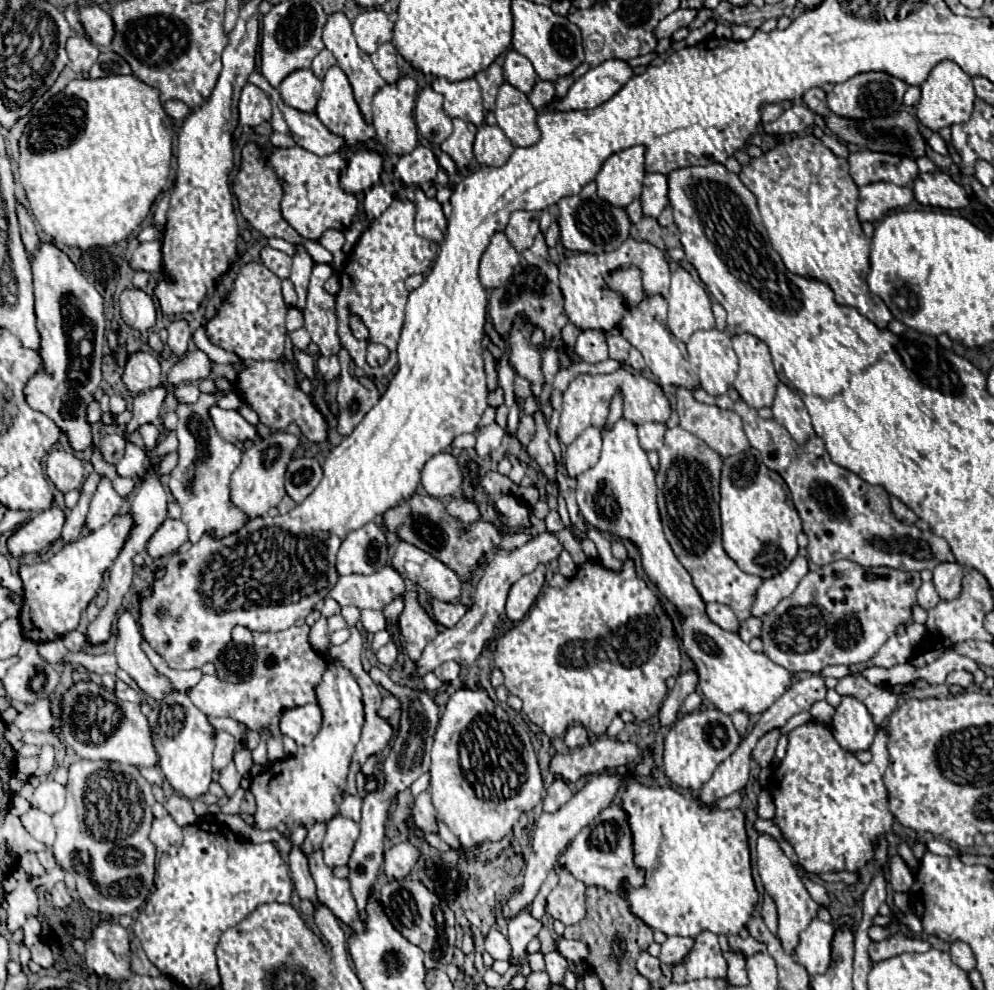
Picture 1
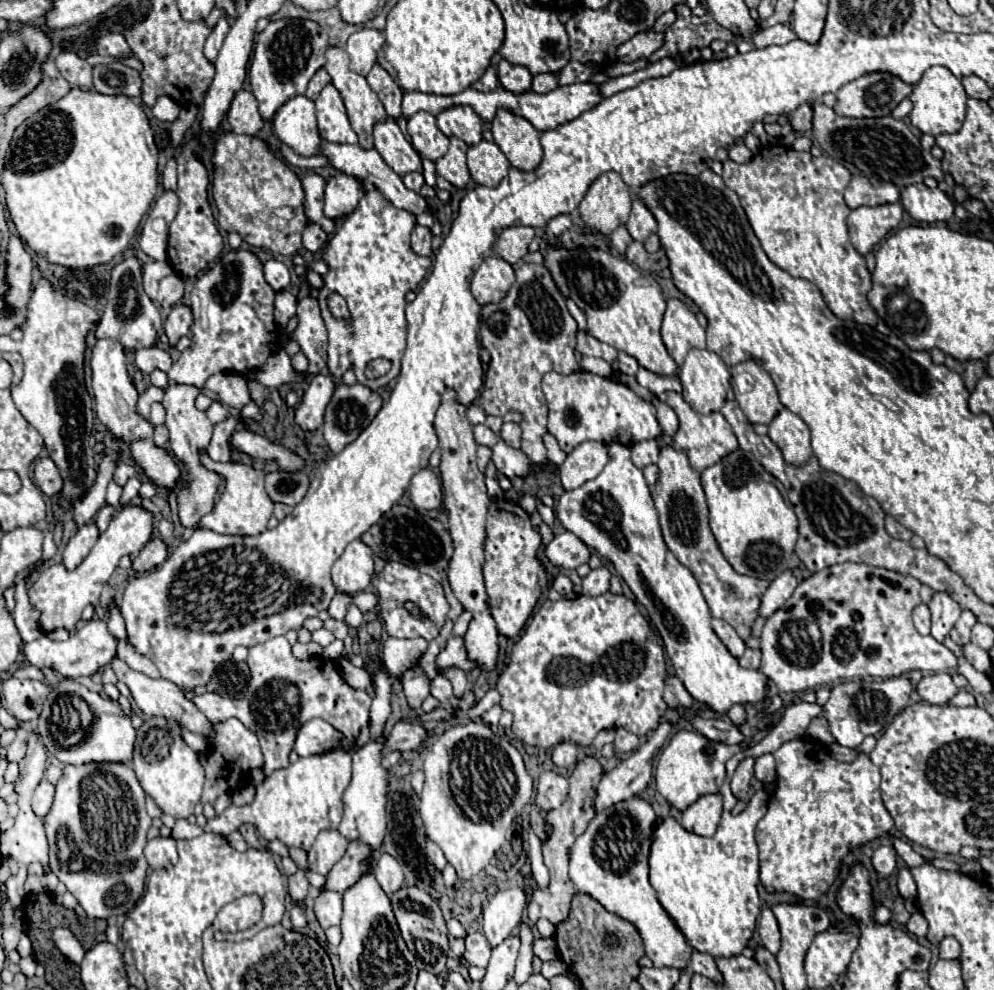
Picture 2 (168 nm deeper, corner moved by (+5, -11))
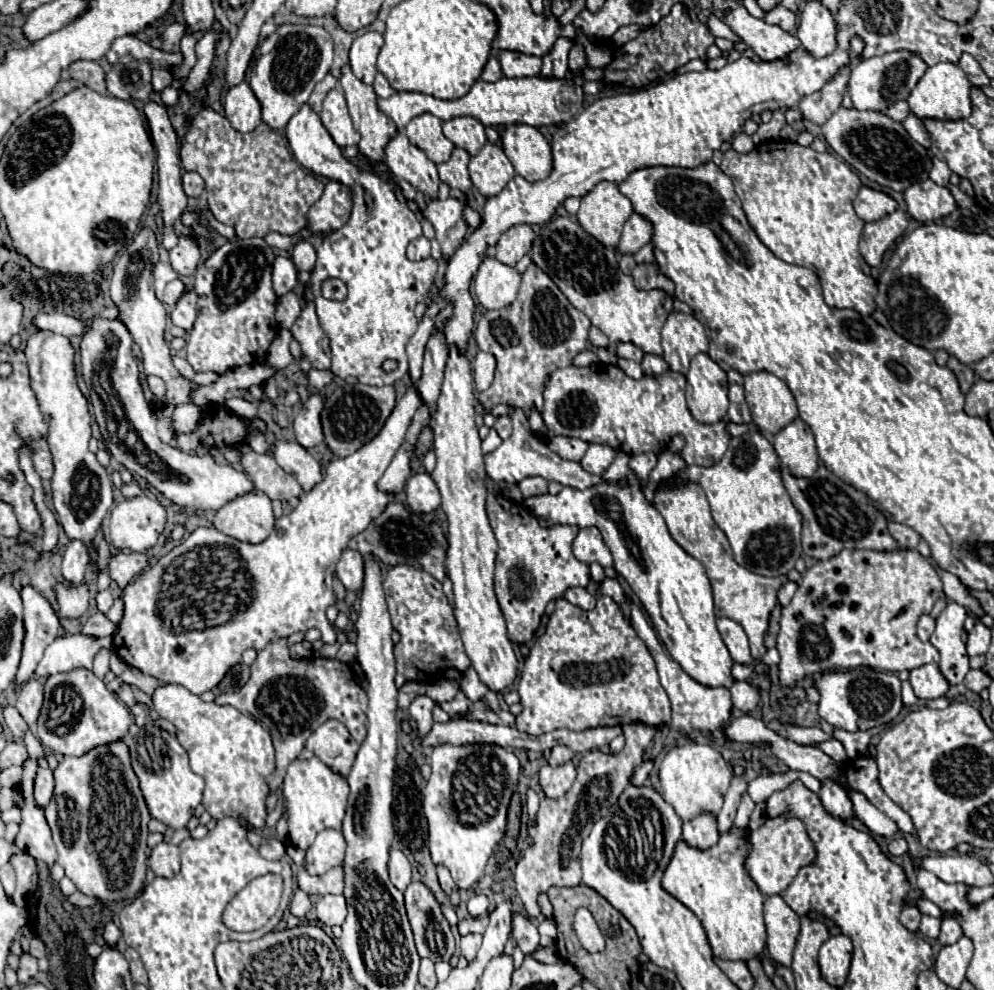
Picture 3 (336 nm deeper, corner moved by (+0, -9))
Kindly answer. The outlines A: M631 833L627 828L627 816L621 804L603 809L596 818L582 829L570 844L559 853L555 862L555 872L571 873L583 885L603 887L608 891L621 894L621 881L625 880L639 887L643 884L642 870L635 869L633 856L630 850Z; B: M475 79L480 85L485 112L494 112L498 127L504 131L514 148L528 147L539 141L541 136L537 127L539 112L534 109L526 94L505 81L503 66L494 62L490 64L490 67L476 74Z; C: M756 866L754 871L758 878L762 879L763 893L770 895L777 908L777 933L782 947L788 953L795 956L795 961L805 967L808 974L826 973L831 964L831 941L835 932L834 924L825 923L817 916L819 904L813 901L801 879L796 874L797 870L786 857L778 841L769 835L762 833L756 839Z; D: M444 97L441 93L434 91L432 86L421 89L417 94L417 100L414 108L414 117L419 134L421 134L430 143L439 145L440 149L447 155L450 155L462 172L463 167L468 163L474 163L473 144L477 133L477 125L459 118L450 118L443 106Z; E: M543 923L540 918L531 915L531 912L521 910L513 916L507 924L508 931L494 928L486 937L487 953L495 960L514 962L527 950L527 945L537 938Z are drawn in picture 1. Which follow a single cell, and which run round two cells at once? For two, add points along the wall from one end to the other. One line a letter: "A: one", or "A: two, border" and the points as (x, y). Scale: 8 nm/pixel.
A: one
B: two, border (504, 80), (497, 88), (493, 111)
C: two, border (816, 915), (798, 935), (793, 953)
D: two, border (453, 118), (451, 121), (451, 132), (440, 145)
E: two, border (505, 932), (512, 946), (511, 961)

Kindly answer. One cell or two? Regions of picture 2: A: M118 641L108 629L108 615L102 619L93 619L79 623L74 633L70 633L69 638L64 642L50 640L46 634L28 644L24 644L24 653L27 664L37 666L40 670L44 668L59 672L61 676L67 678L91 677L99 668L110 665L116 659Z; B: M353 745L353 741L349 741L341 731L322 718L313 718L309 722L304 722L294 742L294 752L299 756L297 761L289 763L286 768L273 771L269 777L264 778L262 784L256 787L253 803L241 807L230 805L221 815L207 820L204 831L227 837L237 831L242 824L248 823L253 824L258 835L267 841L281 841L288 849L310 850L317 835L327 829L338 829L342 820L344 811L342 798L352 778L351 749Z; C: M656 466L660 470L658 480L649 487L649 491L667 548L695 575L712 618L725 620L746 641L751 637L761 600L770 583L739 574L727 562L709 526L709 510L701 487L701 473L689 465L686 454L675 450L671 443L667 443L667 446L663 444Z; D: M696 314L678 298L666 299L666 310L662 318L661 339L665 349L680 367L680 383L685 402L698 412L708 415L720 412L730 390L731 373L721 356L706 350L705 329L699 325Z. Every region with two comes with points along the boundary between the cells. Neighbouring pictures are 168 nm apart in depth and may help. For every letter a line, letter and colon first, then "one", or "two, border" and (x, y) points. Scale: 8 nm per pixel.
A: one
B: two, border (350, 753), (333, 750), (299, 757)
C: one
D: two, border (705, 349), (694, 347), (684, 357), (680, 367)

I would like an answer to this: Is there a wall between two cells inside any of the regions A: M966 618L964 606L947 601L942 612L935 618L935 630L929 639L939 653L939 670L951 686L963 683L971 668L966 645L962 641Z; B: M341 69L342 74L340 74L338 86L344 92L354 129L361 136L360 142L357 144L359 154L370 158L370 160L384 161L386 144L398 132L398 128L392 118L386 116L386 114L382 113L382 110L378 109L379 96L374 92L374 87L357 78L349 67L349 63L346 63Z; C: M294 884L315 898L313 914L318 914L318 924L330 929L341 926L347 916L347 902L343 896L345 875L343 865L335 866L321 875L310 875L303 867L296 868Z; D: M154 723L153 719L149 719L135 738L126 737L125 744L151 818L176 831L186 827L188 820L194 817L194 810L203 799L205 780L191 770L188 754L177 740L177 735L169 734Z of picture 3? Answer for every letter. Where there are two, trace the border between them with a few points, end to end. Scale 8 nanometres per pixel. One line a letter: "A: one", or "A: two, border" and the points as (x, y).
A: one
B: one
C: two, border (342, 894), (325, 893), (315, 898)
D: one

